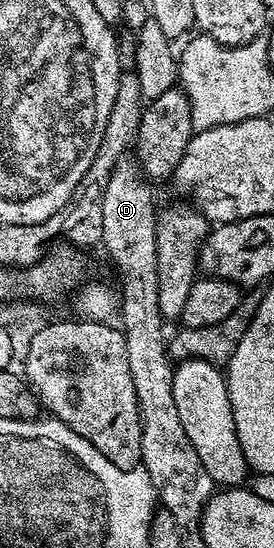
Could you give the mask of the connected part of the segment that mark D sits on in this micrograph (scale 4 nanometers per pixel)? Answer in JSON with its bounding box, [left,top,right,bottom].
[99,157,217,526]

